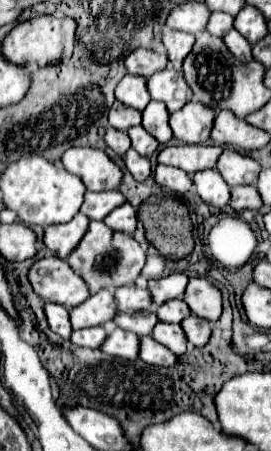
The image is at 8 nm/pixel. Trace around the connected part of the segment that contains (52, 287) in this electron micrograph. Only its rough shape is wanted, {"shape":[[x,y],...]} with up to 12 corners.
{"shape":[[53,255],[31,267],[39,297],[67,309],[89,297],[65,259]]}

